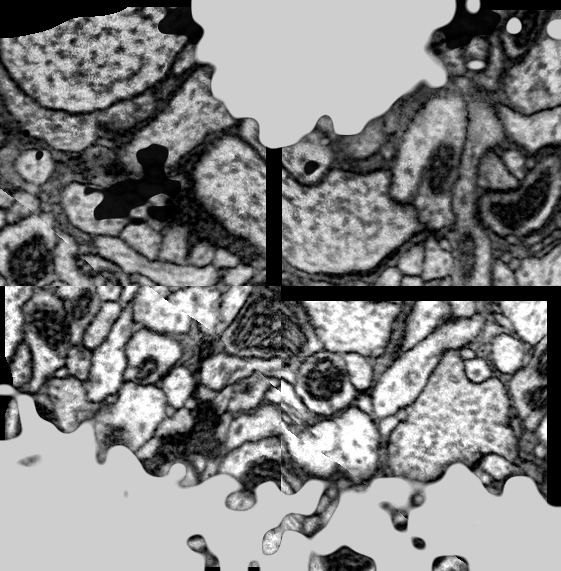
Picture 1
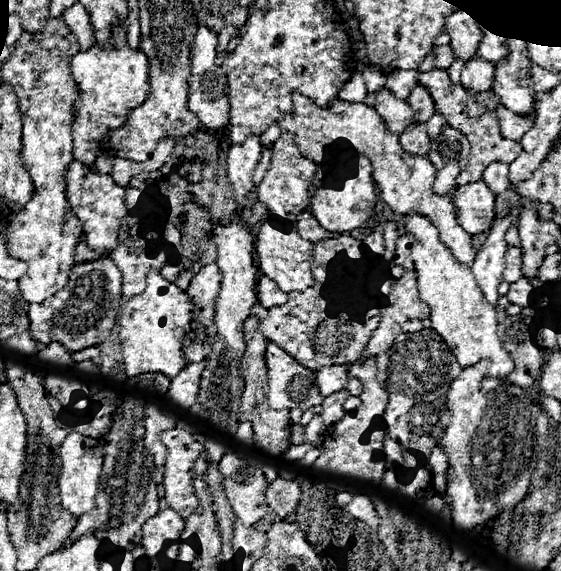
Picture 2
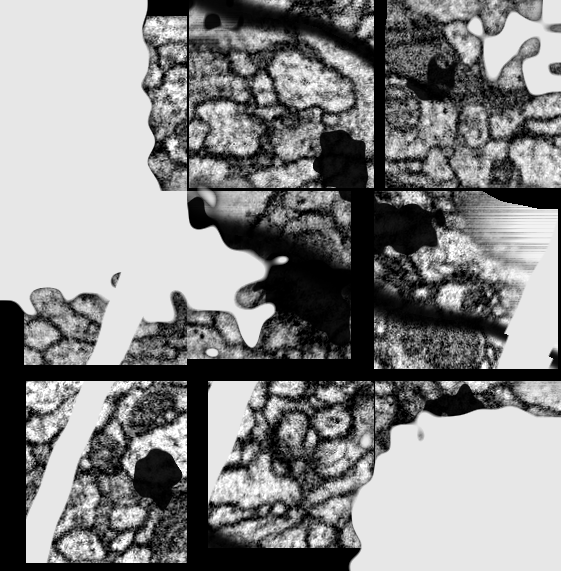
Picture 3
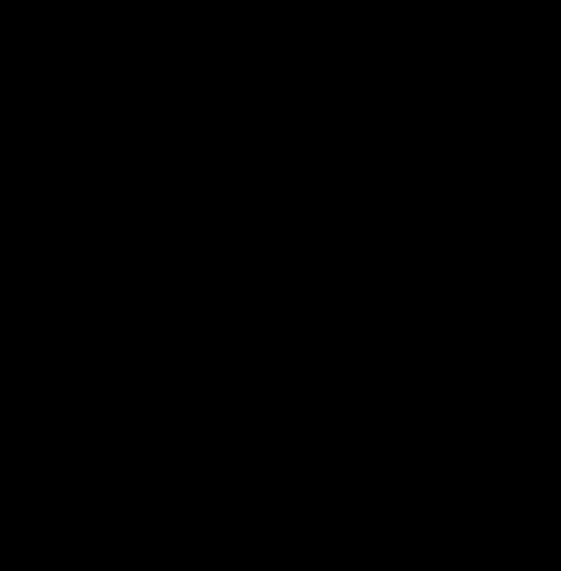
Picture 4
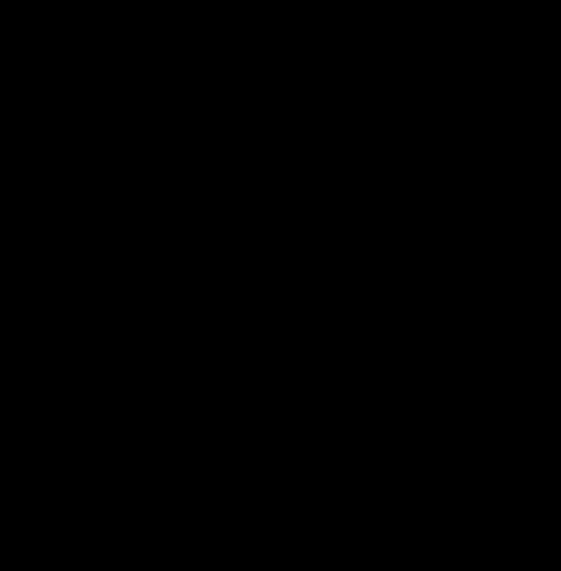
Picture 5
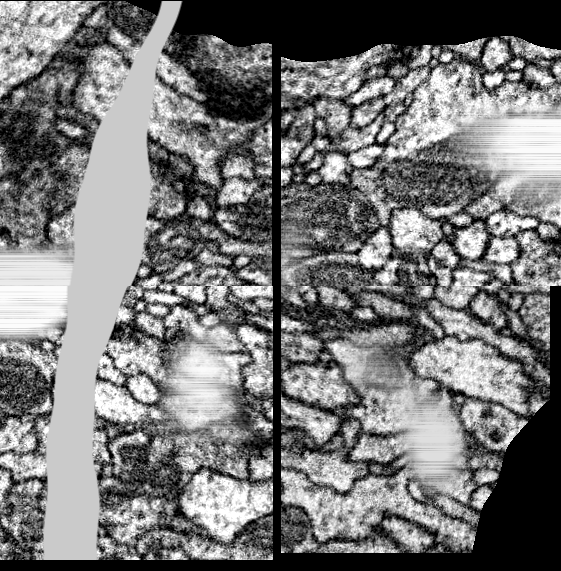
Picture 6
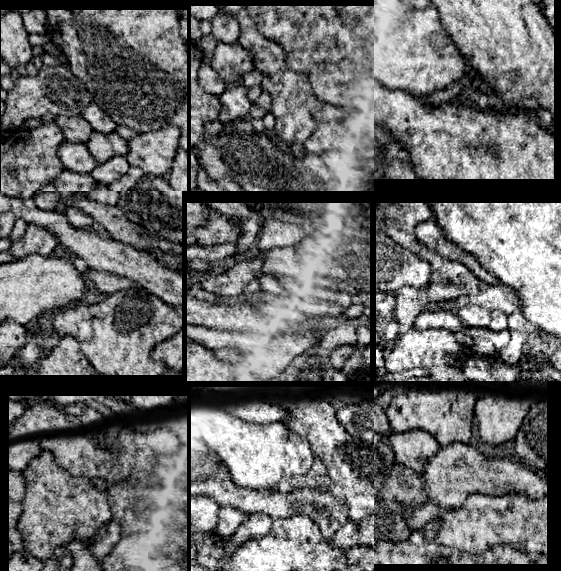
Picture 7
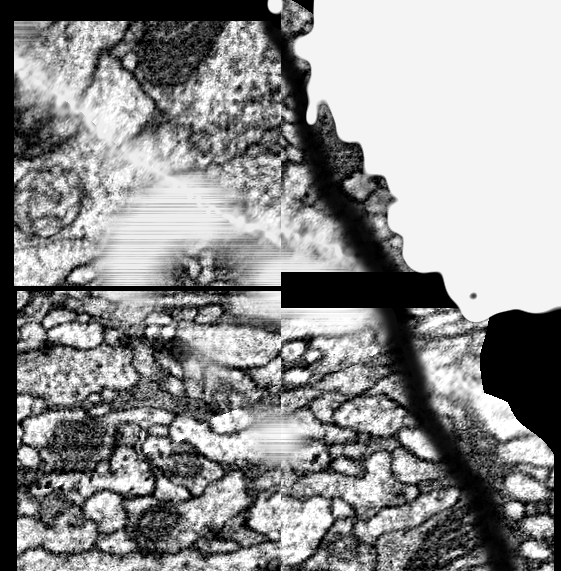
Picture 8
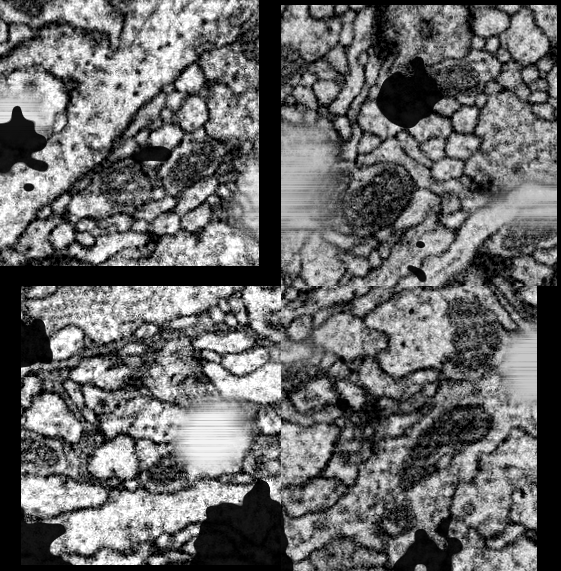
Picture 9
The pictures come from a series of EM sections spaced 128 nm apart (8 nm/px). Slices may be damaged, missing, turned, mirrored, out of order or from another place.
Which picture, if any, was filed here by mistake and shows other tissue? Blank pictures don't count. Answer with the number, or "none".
1

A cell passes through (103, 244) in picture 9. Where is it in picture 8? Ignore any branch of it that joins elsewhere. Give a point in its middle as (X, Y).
(91, 336)

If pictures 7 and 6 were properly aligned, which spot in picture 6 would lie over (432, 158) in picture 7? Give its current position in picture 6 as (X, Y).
(47, 156)

